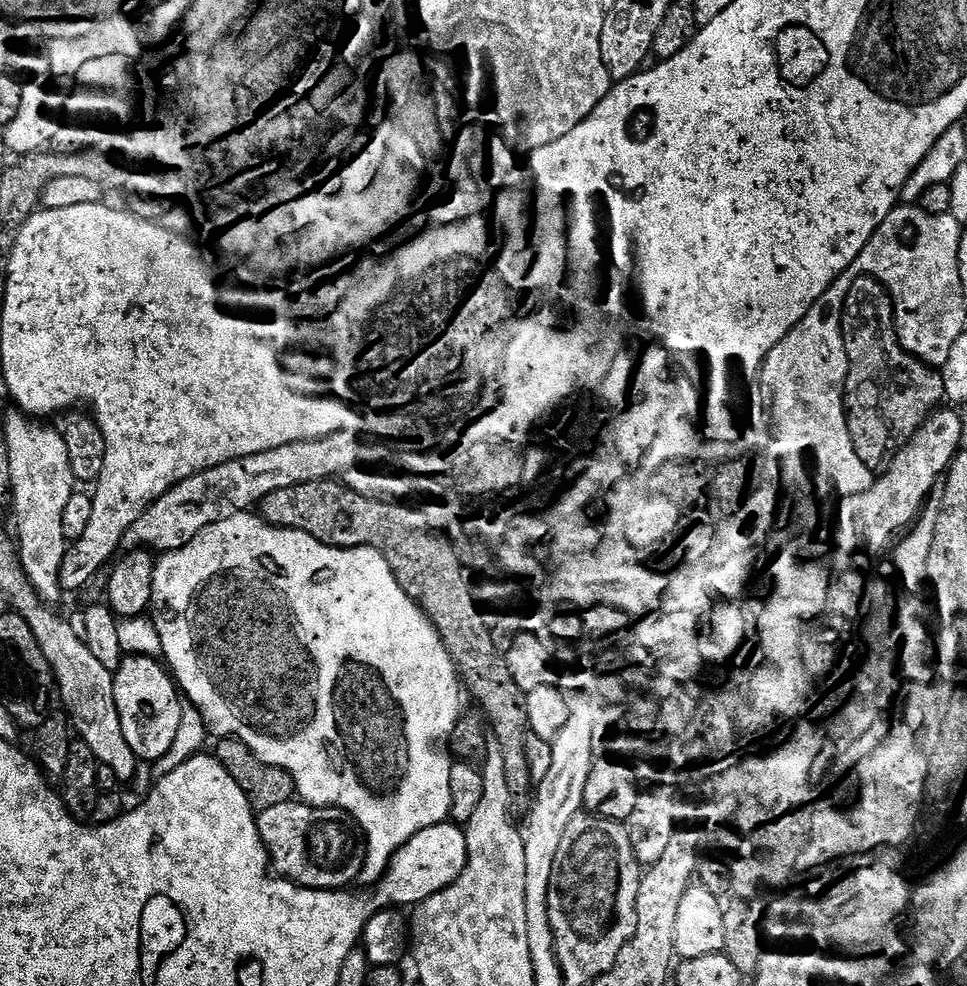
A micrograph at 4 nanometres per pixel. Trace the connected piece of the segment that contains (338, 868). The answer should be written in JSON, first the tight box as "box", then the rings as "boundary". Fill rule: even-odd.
{"box":[256,799,366,890],"boundary":[[[291,799],[282,802],[282,806],[270,806],[270,810],[259,812],[256,825],[268,848],[268,859],[277,877],[291,880],[302,888],[325,890],[344,890],[347,884],[355,885],[359,881],[366,848],[362,843],[362,833],[349,812],[340,808],[314,808],[311,804]]]}

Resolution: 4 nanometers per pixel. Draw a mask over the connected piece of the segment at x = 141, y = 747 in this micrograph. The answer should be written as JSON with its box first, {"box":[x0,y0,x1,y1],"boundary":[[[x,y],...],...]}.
{"box":[112,654,185,762],"boundary":[[[128,654],[120,661],[120,669],[114,673],[112,681],[118,718],[122,718],[122,734],[126,742],[130,742],[130,750],[144,762],[162,759],[166,750],[174,746],[185,707],[171,671],[159,659]]]}

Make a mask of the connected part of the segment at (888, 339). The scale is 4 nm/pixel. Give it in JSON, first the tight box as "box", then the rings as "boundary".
{"box":[844,276,945,474],"boundary":[[[860,276],[852,282],[848,302],[844,305],[844,345],[848,355],[848,381],[844,390],[850,438],[858,458],[862,458],[874,474],[883,474],[892,467],[896,455],[912,441],[912,435],[925,420],[945,403],[944,377],[904,349],[904,343],[896,333],[896,306],[892,294],[872,276]]]}

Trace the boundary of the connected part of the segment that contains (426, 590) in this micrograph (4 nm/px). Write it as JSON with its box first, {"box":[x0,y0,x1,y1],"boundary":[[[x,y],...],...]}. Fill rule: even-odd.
{"box":[258,478,534,802],"boundary":[[[336,478],[306,482],[302,486],[286,486],[286,490],[274,490],[274,494],[260,501],[258,512],[267,524],[273,524],[275,528],[302,530],[318,538],[318,542],[337,548],[376,548],[384,555],[386,562],[390,562],[390,570],[394,570],[394,578],[398,578],[398,586],[402,586],[408,597],[415,600],[416,605],[428,615],[429,622],[444,639],[446,650],[456,663],[456,671],[467,695],[469,692],[480,703],[479,711],[490,729],[491,739],[496,740],[498,750],[502,750],[506,786],[510,786],[513,801],[520,802],[527,796],[529,799],[533,795],[534,785],[530,778],[530,765],[526,763],[526,738],[529,734],[526,714],[528,697],[520,689],[518,682],[514,682],[514,674],[510,674],[506,657],[494,647],[490,638],[490,620],[480,613],[482,608],[474,595],[473,585],[470,580],[468,584],[467,578],[464,577],[464,564],[456,553],[457,545],[424,517],[420,506],[413,506],[408,502],[385,502],[366,498],[362,494],[354,494],[354,490],[350,490]]]}

